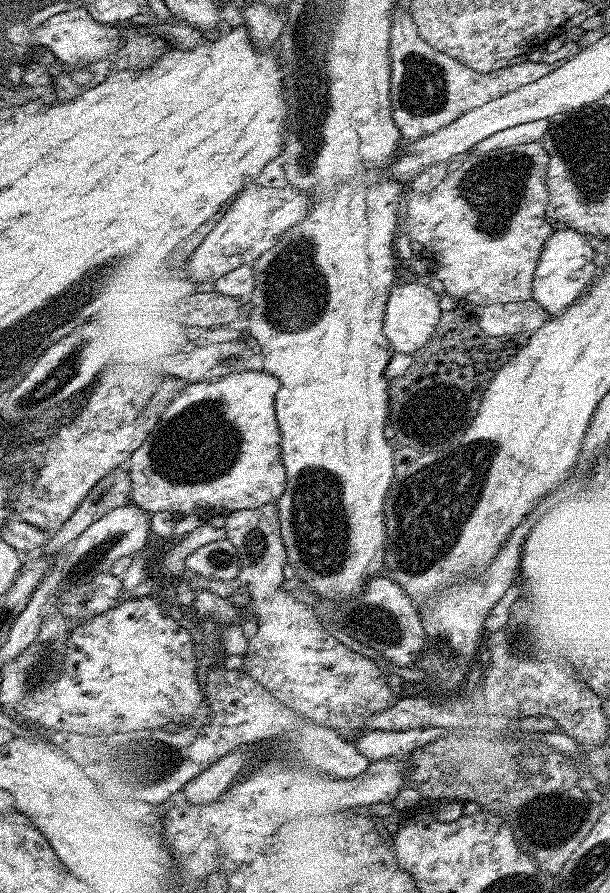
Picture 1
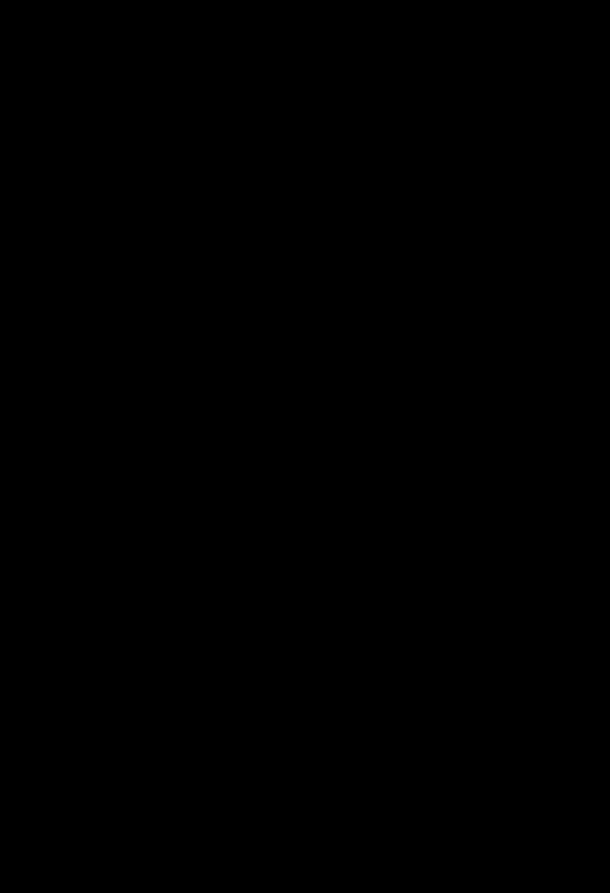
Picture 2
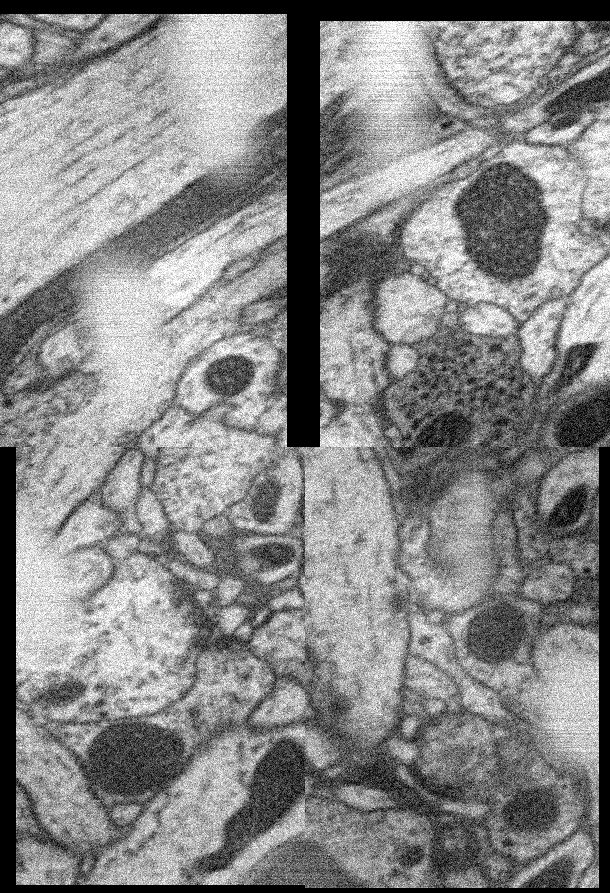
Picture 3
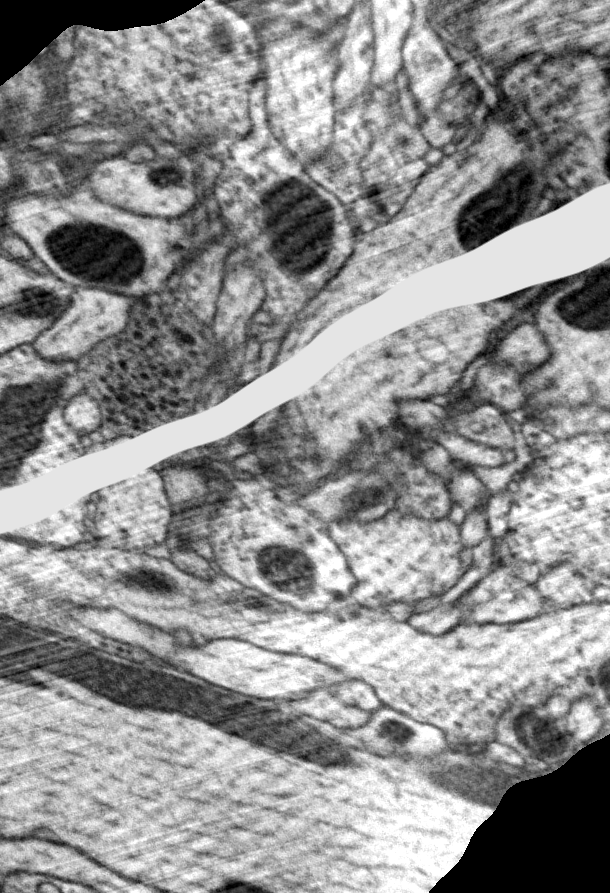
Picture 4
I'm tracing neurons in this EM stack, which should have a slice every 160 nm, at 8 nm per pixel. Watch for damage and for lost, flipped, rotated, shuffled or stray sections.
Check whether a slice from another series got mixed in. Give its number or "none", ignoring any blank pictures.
none

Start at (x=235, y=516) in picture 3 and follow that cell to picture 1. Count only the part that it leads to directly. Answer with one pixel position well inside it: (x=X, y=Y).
(x=301, y=665)

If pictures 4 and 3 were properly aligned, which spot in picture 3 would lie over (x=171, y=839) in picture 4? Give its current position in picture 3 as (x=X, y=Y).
(x=72, y=118)

